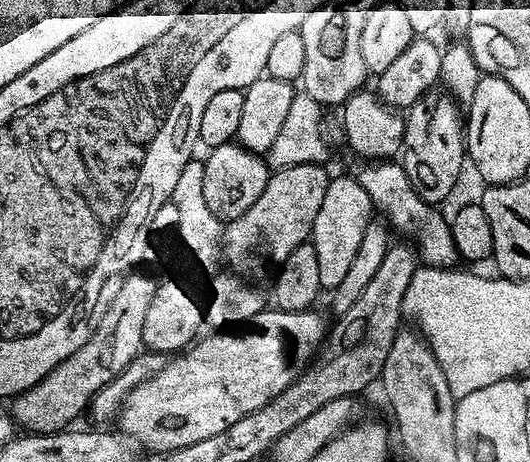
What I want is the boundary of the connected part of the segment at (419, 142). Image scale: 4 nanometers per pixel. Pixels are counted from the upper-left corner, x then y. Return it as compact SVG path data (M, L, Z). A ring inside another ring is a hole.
M428 91L423 97L421 97L419 101L417 101L415 105L407 109L406 119L404 121L404 147L402 149L402 163L404 165L404 169L406 170L406 178L410 178L410 186L414 186L414 190L416 191L416 193L418 193L419 196L421 196L421 198L425 200L426 203L433 206L439 205L439 200L446 199L447 196L455 190L456 183L458 183L460 180L460 171L463 170L464 164L466 168L466 124L465 121L462 119L461 105L458 104L447 91Z

